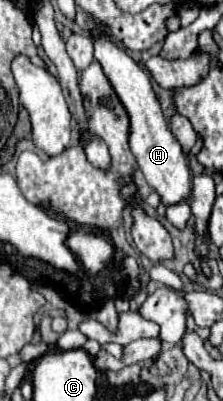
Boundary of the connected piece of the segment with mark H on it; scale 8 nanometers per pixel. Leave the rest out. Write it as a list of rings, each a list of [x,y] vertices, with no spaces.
[[[92,21],[92,23],[94,23],[94,27],[88,29],[88,35],[94,41],[94,57],[102,65],[104,75],[108,77],[112,89],[116,91],[120,103],[124,105],[124,109],[128,113],[130,151],[136,157],[138,167],[142,169],[148,185],[158,191],[164,205],[178,203],[182,199],[188,201],[190,191],[192,191],[188,161],[186,161],[186,155],[182,153],[178,139],[174,137],[174,133],[168,127],[168,121],[166,121],[162,107],[160,107],[160,101],[152,89],[148,71],[144,67],[140,67],[122,47],[118,47],[114,43],[114,39],[110,37],[110,29],[104,23],[98,23],[98,21]]]

